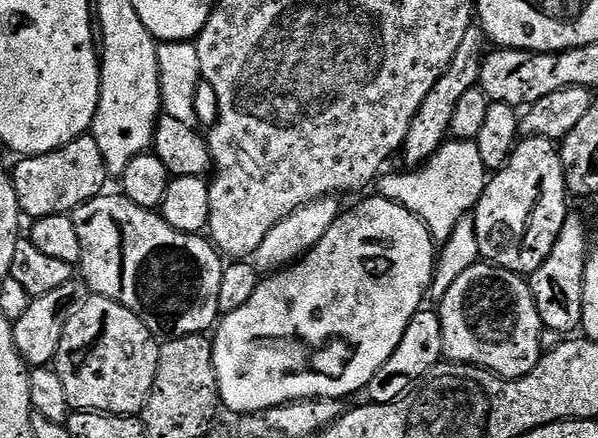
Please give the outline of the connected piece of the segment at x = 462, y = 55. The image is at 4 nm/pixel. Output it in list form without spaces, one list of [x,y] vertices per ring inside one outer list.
[[[473,24],[467,29],[465,40],[461,40],[461,48],[457,48],[449,68],[445,68],[441,80],[437,80],[437,84],[429,88],[429,94],[425,96],[425,100],[421,100],[421,106],[417,108],[409,124],[401,147],[401,158],[405,161],[415,162],[411,164],[422,164],[435,155],[443,145],[451,129],[453,111],[457,109],[461,96],[465,96],[467,90],[473,90],[479,86],[479,69],[485,57],[483,42],[485,43],[485,35],[478,25]]]

